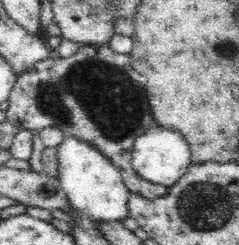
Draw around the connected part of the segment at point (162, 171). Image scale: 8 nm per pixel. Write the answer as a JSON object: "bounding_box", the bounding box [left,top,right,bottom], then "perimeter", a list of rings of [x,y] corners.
{"bounding_box":[132,126,192,186],"perimeter":[[[155,126],[135,138],[132,151],[132,166],[142,179],[156,185],[173,186],[192,164],[191,150],[187,140],[178,131]]]}

